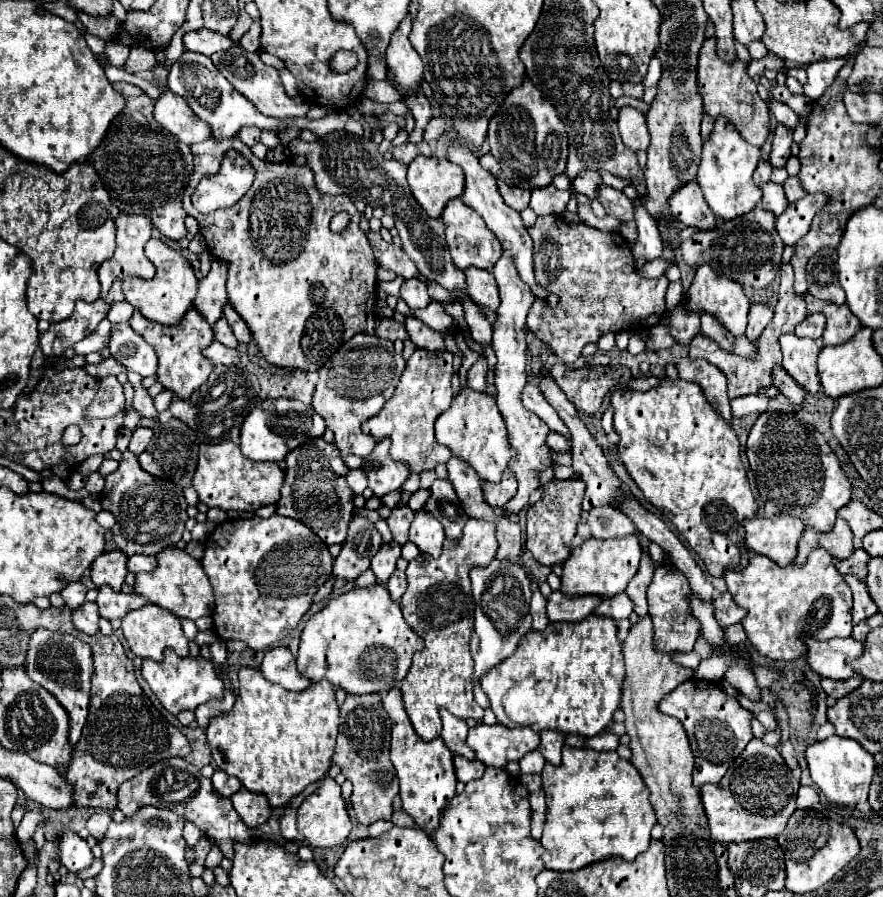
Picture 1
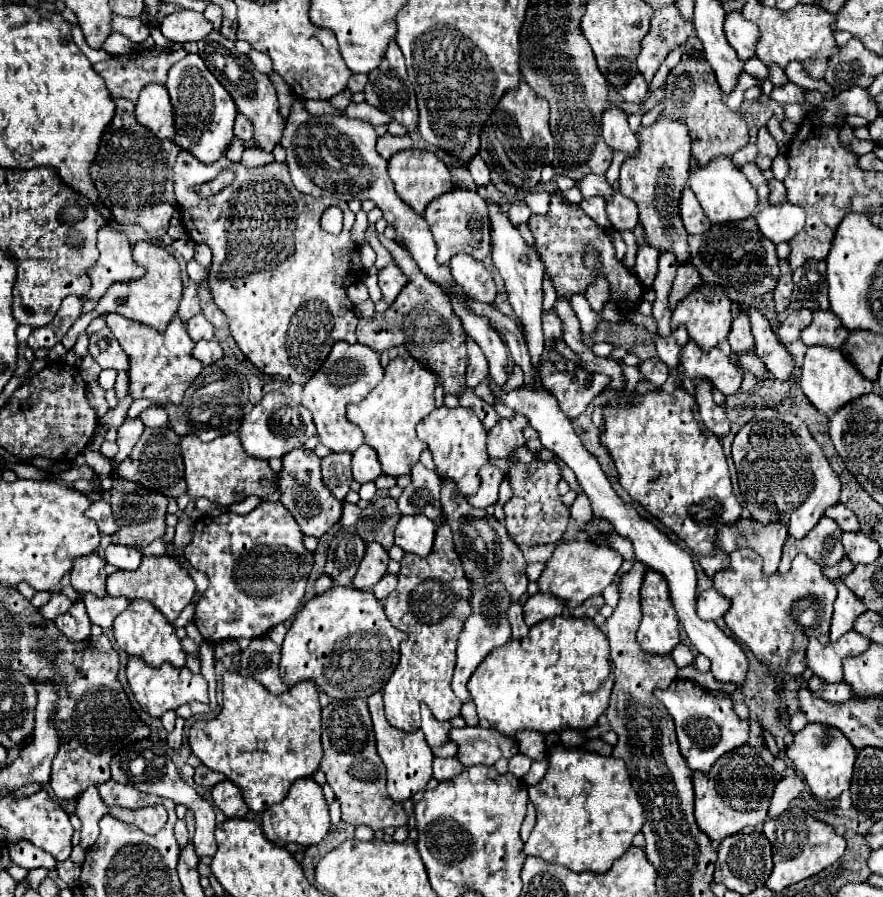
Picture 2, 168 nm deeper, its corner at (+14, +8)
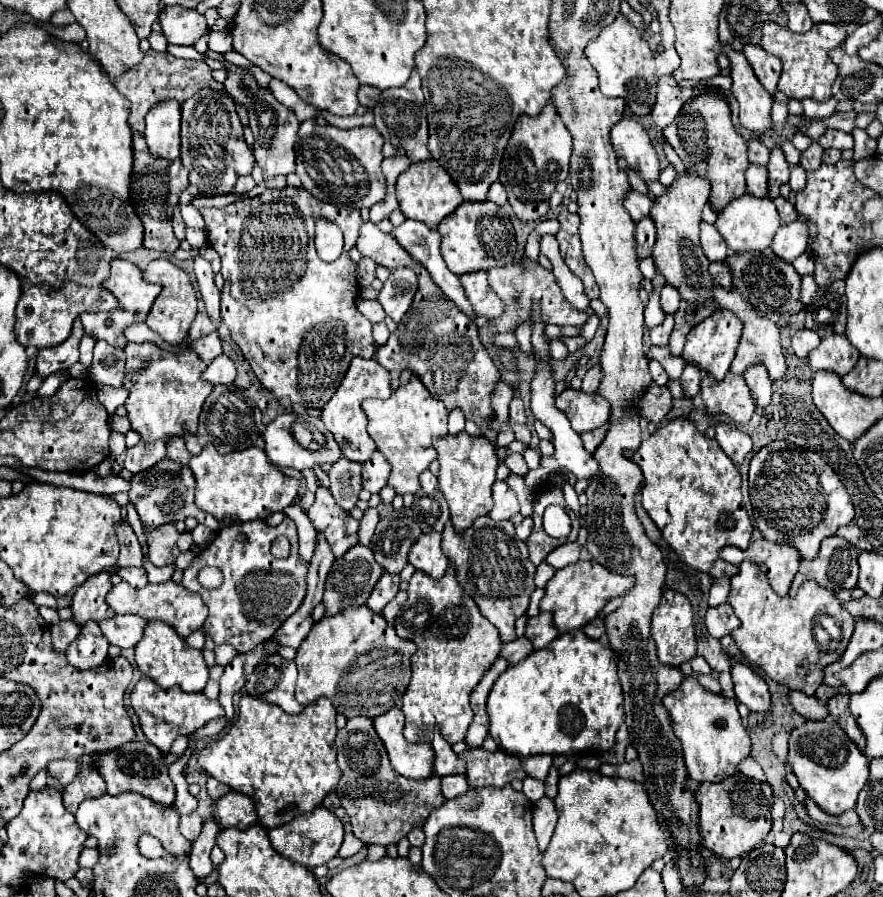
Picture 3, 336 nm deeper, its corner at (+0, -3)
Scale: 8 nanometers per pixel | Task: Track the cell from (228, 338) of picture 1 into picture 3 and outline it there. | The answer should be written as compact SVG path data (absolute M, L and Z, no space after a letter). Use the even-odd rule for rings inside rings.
M210 333L200 339L194 339L192 349L202 357L204 363L210 363L214 357L218 357L222 353L222 341L218 339L216 333Z

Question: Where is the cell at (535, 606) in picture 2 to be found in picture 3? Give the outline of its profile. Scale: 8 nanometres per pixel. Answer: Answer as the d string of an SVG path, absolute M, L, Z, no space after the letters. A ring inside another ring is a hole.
M538 613L536 617L530 617L526 623L526 637L530 637L534 649L542 649L554 637L558 637L552 613Z

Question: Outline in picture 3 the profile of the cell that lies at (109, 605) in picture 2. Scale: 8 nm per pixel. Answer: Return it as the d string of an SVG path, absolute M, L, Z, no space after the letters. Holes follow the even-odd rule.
M126 613L126 615L114 615L112 619L102 619L100 629L112 645L118 645L120 649L132 649L142 639L146 623L148 621L144 617Z

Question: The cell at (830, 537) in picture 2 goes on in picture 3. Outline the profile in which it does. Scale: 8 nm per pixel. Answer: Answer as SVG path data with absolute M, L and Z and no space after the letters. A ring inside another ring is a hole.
M832 535L822 541L820 553L816 559L802 559L800 569L792 581L790 595L796 595L798 587L810 579L816 577L816 581L838 593L840 589L852 589L858 581L858 549L850 545L844 537Z

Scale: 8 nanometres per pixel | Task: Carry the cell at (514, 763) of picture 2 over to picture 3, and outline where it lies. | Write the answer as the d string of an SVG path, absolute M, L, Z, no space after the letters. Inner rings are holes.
M526 777L526 779L524 779L524 789L522 789L522 793L524 793L526 797L530 797L532 803L536 803L540 797L544 797L544 781L538 781L538 779L534 779L534 777Z

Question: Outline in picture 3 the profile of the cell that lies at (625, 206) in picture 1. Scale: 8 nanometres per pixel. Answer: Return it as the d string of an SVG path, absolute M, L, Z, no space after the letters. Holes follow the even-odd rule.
M642 217L636 223L636 255L638 257L650 257L652 255L652 247L656 241L656 227L654 221L650 217Z

